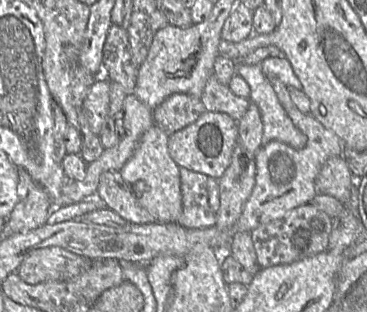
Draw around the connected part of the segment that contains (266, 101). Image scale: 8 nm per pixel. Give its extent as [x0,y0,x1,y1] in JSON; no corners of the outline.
[237,63,307,149]

